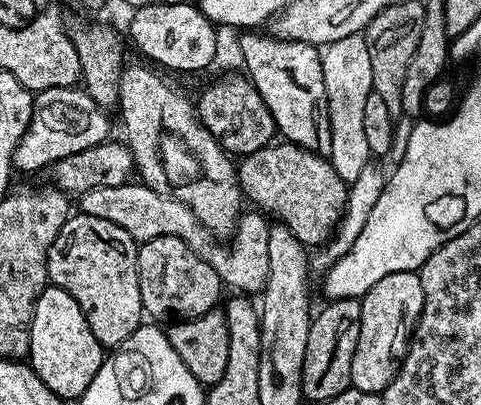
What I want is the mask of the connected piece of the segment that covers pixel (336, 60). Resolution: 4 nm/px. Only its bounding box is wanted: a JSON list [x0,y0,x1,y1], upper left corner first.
[320,34,372,185]

